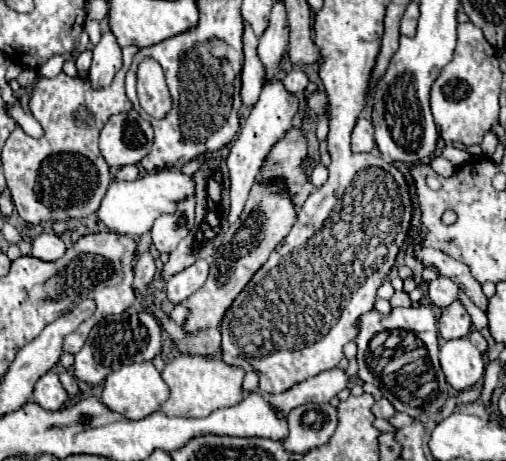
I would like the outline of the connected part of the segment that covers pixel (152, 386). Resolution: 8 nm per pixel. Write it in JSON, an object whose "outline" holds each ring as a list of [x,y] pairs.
{"outline":[[[142,362],[142,364],[130,364],[122,366],[120,370],[112,372],[104,380],[104,390],[102,390],[102,402],[110,408],[116,410],[118,414],[124,414],[126,418],[140,420],[146,418],[148,414],[154,414],[160,410],[160,406],[168,400],[168,386],[162,380],[160,372],[154,368],[152,362]]]}

